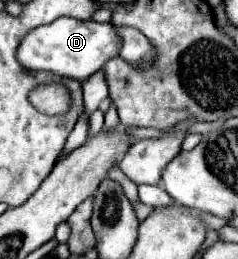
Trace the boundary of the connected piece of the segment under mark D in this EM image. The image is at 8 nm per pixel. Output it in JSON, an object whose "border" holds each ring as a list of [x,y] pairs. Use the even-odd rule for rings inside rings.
{"border":[[[58,18],[52,24],[44,24],[30,30],[22,38],[16,50],[16,60],[26,70],[54,72],[58,76],[82,82],[118,54],[118,44],[120,44],[120,38],[116,34],[116,28],[110,22],[100,24],[94,20],[82,22],[74,18]]]}

